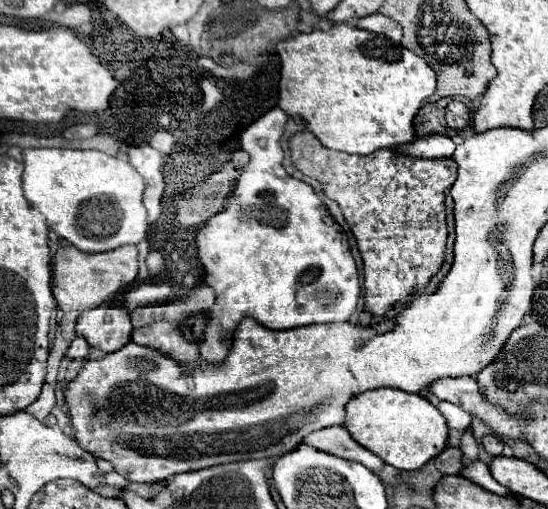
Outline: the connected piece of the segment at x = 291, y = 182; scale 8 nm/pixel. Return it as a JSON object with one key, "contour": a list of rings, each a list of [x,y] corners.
{"contour":[[[274,107],[240,135],[240,147],[250,155],[250,161],[244,165],[226,207],[208,219],[194,239],[198,245],[198,257],[206,271],[204,283],[216,293],[216,303],[204,313],[208,317],[204,341],[198,343],[200,355],[212,363],[220,363],[228,355],[230,345],[226,343],[230,343],[236,327],[246,317],[278,331],[310,323],[348,321],[360,297],[356,261],[350,253],[346,233],[334,221],[314,189],[308,183],[290,177],[282,167],[284,151],[280,147],[280,137],[286,119],[288,115]]]}

